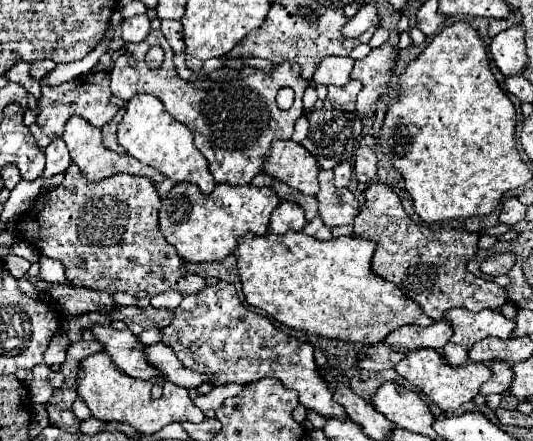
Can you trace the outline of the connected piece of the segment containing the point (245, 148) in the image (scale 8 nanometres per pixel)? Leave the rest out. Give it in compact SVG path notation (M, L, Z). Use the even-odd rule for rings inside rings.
M161 31L149 33L141 43L125 43L127 53L133 57L133 65L129 65L127 55L121 55L115 61L111 77L113 95L129 101L137 93L155 95L165 109L183 125L191 129L195 135L197 149L205 155L209 163L209 171L217 183L229 185L247 185L255 175L261 173L261 165L267 159L267 151L275 139L291 139L293 127L297 119L303 115L301 95L307 87L307 81L299 75L299 65L295 61L281 61L273 67L273 73L265 73L263 69L243 67L243 69L217 69L205 75L203 79L189 83L183 81L173 65L173 51ZM159 45L165 51L163 67L153 71L147 69L145 53L149 47ZM291 87L295 91L293 107L283 111L275 103L275 95L279 89Z

